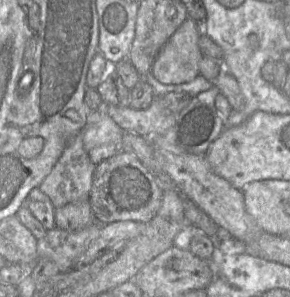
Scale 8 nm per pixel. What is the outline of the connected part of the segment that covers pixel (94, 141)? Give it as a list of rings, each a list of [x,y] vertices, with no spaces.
[[[102,105],[91,112],[82,130],[83,145],[89,153],[94,147],[105,144],[120,145],[124,130],[109,116],[106,107]]]

